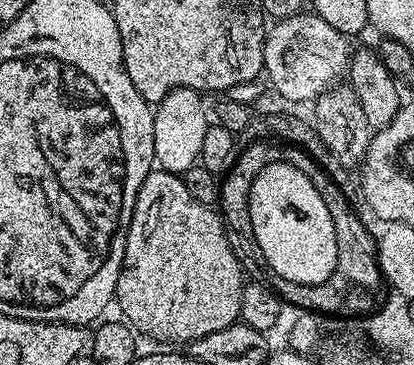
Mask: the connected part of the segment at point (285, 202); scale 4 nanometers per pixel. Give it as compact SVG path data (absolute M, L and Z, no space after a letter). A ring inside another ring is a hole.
M282 161L270 163L261 169L249 193L249 221L254 246L259 246L264 261L271 266L271 275L279 275L285 281L293 281L297 285L312 287L329 281L329 273L337 269L337 233L333 233L329 205L324 201L323 193L315 188L305 173L301 173L301 169Z

